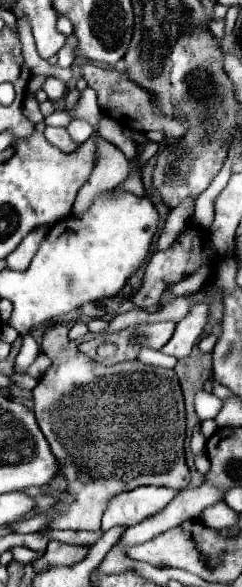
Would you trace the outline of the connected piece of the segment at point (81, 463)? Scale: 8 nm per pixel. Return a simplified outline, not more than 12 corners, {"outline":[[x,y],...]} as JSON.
{"outline":[[64,350],[32,390],[74,504],[100,530],[108,498],[188,486],[174,370]]}

